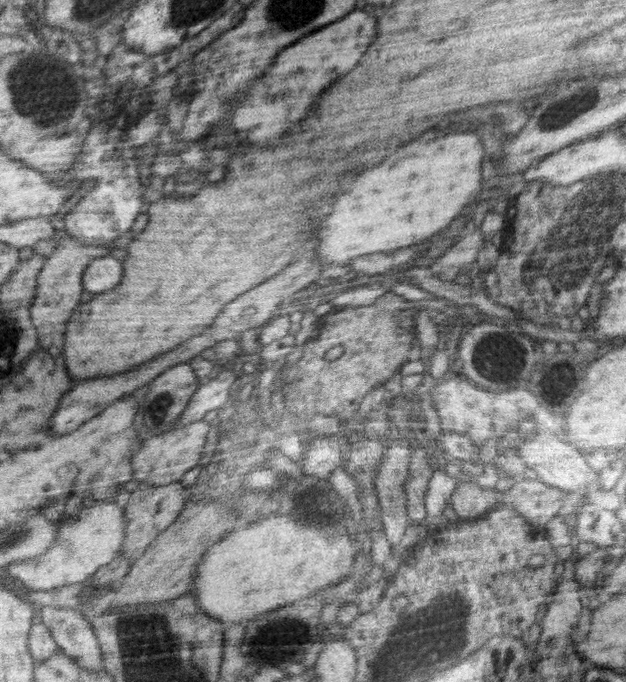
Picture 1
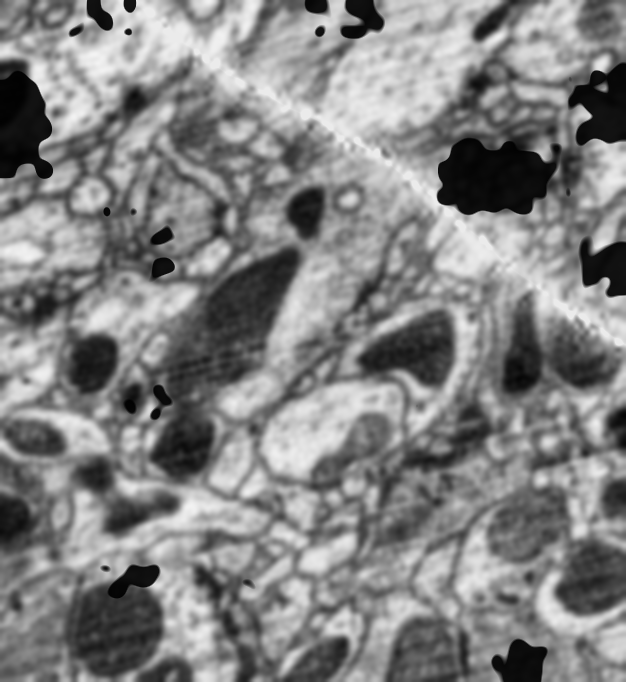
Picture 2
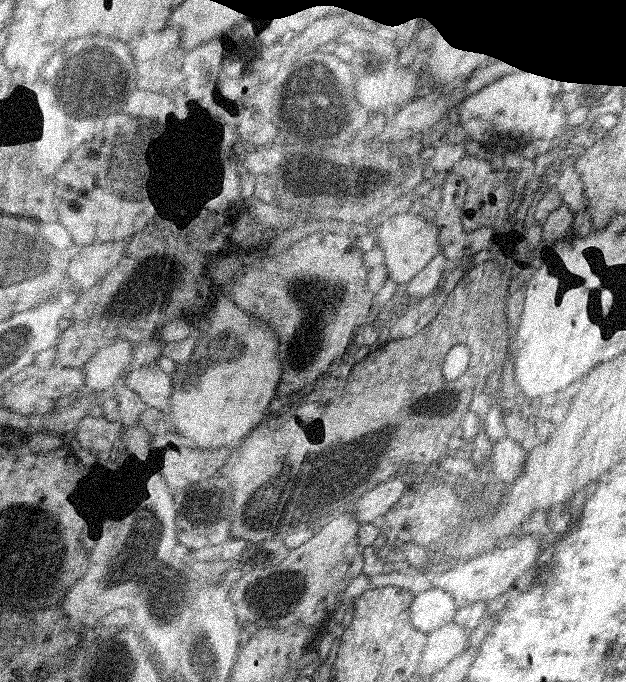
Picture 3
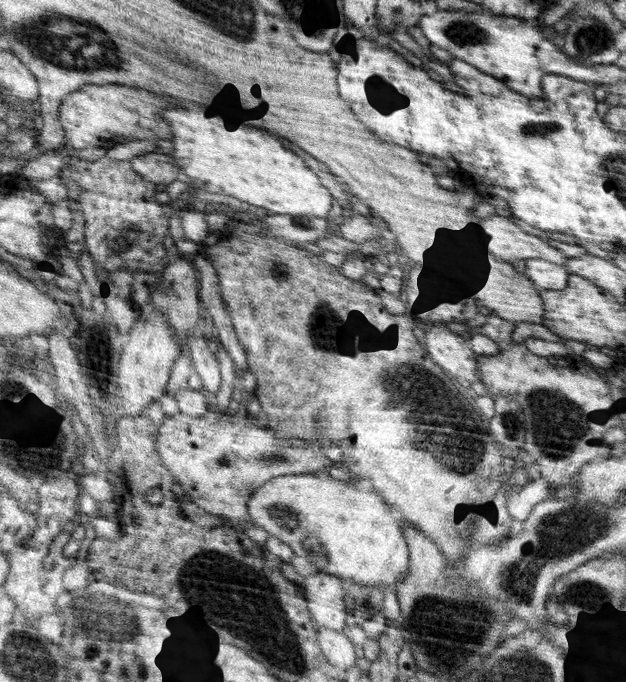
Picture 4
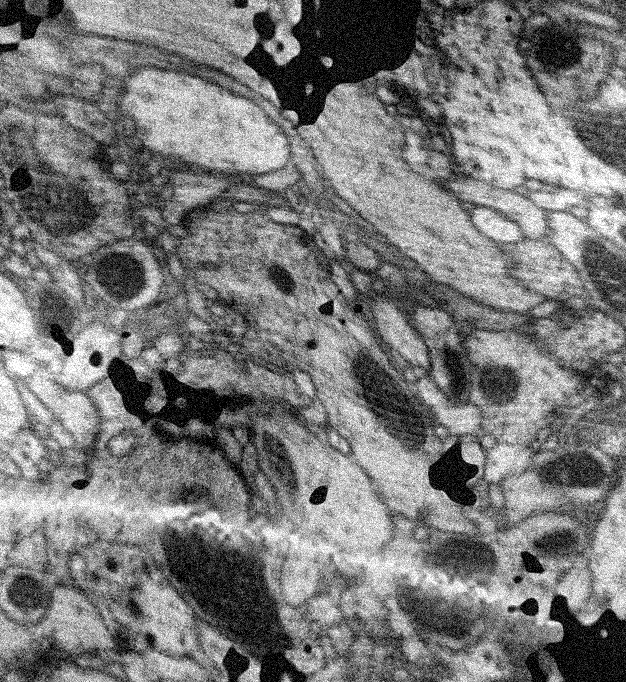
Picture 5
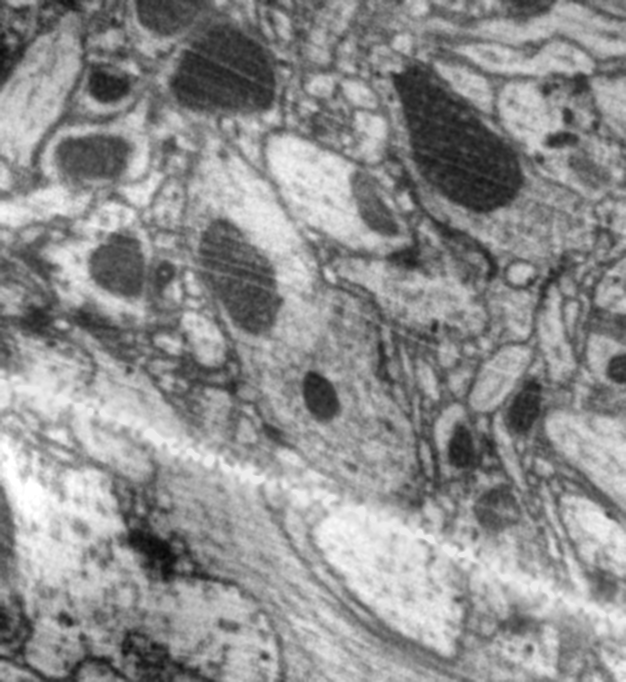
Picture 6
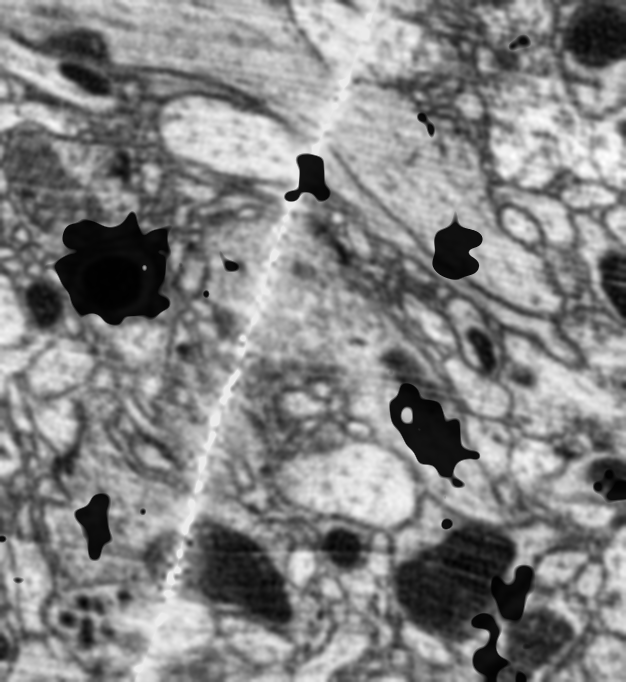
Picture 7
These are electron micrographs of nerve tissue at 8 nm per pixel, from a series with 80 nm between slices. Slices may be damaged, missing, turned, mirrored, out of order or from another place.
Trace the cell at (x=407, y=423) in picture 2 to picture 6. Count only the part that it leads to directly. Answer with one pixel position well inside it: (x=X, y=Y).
(x=424, y=287)

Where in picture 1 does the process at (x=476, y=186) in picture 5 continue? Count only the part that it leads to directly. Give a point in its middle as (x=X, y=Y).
(x=59, y=284)

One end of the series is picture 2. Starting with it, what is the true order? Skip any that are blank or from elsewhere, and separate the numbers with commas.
2, 3, 4, 6, 5, 7, 1

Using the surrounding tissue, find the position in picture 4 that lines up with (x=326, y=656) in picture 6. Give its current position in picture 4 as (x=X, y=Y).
(x=304, y=98)

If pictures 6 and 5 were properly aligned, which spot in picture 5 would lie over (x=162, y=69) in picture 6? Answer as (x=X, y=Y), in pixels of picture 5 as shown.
(x=502, y=570)

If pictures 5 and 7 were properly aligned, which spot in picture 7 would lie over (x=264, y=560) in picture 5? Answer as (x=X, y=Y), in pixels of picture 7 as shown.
(x=268, y=555)

